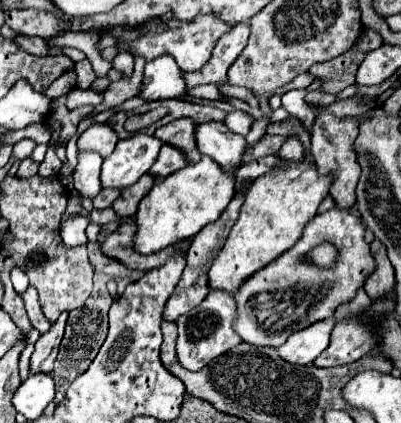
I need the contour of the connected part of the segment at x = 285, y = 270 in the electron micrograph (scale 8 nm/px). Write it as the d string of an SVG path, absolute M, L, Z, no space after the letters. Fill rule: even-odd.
M337 208L309 220L305 232L291 250L245 280L239 292L233 294L237 302L233 324L241 340L253 346L279 348L293 332L329 318L337 306L349 302L375 270L375 260L369 254L369 244L363 240L363 232L363 222L357 216L351 212L337 212ZM323 242L333 244L339 252L333 268L321 268L307 258L307 254ZM317 294L321 298L315 302Z

